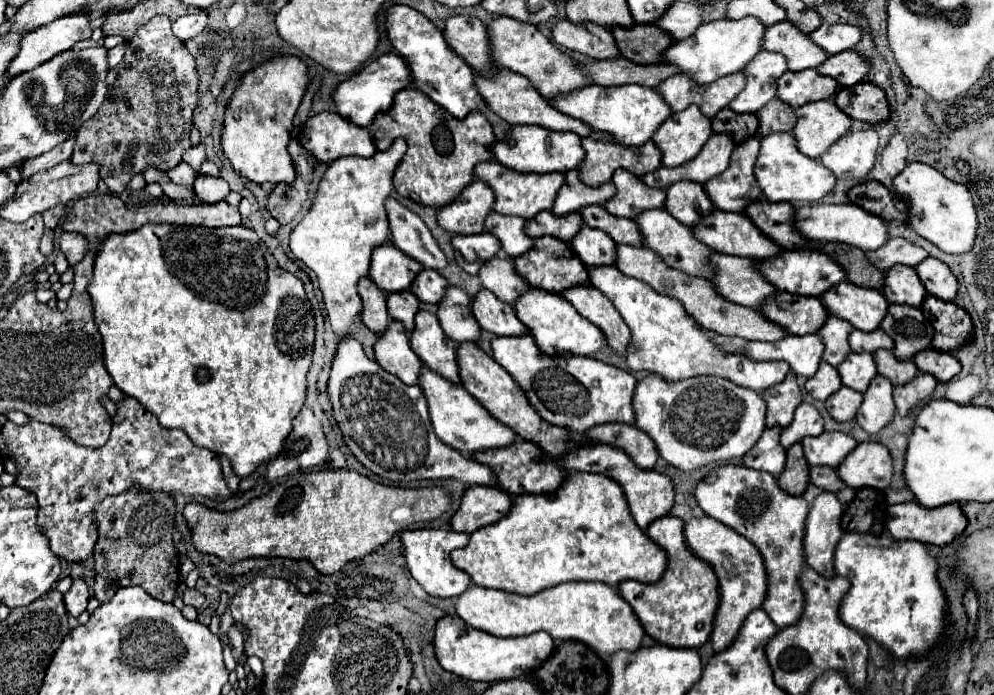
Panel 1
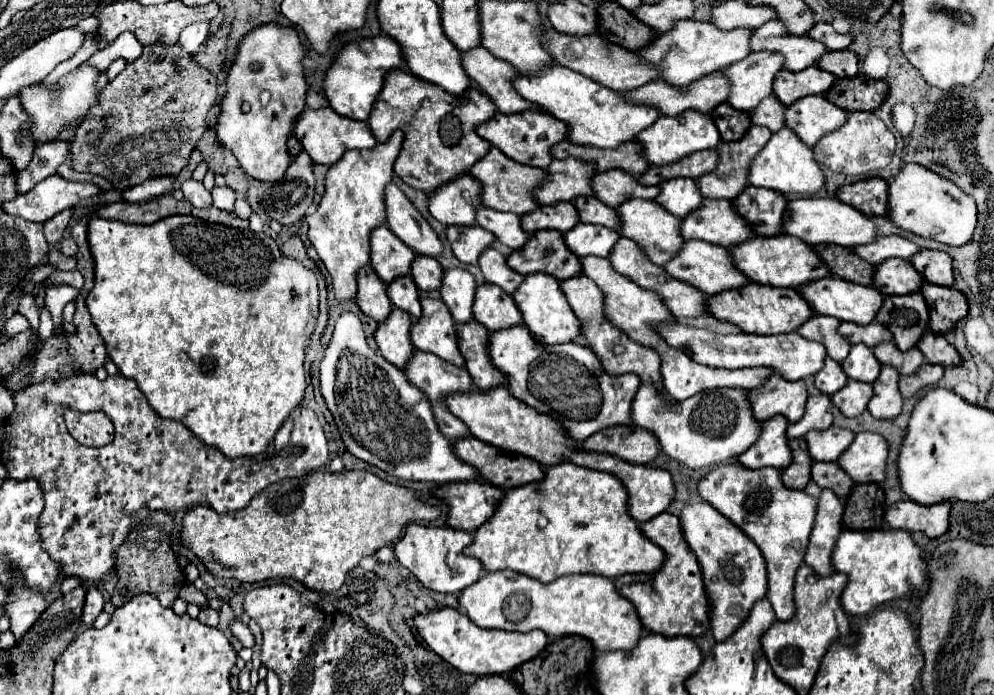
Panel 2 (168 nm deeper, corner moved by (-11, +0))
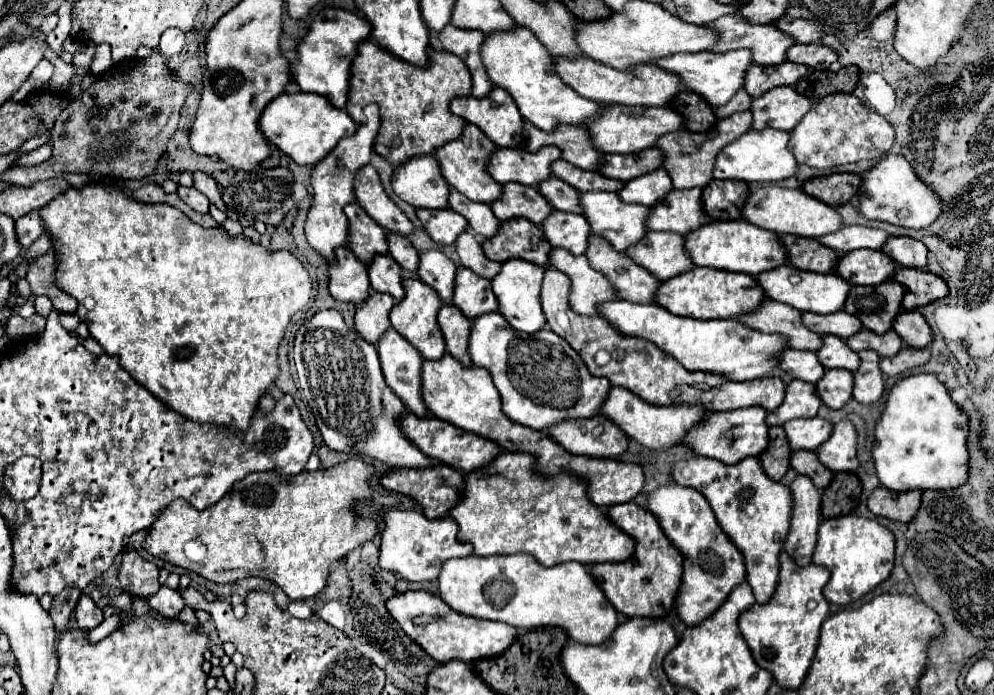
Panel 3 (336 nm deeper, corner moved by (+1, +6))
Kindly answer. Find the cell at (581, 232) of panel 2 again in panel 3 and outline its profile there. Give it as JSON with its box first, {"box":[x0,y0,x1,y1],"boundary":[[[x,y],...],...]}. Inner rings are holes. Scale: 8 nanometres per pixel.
{"box":[541,212,589,256],"boundary":[[[571,212],[549,214],[543,220],[541,228],[547,242],[553,248],[565,248],[575,256],[583,254],[587,248],[589,226],[587,226],[587,220],[579,214],[571,214]]]}

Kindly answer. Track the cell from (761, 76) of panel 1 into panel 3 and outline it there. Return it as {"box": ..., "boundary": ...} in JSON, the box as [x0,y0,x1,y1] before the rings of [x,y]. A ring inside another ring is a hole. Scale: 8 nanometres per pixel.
{"box":[651,50,751,108],"boundary":[[[733,50],[727,54],[715,54],[715,52],[679,52],[679,54],[669,54],[669,56],[661,56],[661,58],[653,58],[651,64],[659,66],[665,72],[675,74],[683,86],[695,94],[699,94],[701,98],[705,98],[705,102],[713,108],[723,106],[723,102],[731,100],[731,96],[743,88],[743,74],[747,70],[747,66],[751,66],[751,52],[747,50]]]}

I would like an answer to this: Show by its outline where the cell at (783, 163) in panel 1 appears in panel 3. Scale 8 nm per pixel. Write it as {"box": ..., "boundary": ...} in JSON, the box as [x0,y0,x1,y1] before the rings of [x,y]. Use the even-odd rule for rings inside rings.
{"box":[713,130,797,182],"boundary":[[[749,130],[747,134],[739,136],[735,142],[727,144],[715,160],[713,178],[715,180],[741,180],[741,182],[777,182],[785,180],[795,174],[797,162],[793,154],[787,150],[789,134],[779,130]]]}

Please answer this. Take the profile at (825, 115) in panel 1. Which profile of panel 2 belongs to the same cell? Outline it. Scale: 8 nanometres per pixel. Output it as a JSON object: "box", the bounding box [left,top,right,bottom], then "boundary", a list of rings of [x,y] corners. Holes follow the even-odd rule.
{"box":[787,96,847,148],"boundary":[[[805,96],[787,108],[787,126],[791,126],[809,148],[815,148],[821,136],[835,132],[845,122],[847,112],[831,104],[825,96]]]}

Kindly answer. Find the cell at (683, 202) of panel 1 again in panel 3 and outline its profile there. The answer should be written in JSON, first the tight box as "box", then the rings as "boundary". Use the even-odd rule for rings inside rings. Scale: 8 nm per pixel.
{"box":[619,168,673,206],"boundary":[[[659,168],[659,170],[653,170],[651,174],[643,174],[639,178],[625,182],[623,188],[619,190],[619,198],[623,202],[655,206],[655,202],[665,198],[669,190],[673,190],[671,178],[663,168]]]}

